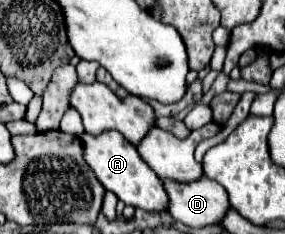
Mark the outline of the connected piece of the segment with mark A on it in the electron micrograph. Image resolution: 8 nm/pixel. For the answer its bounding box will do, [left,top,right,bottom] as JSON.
[81,132,169,212]

